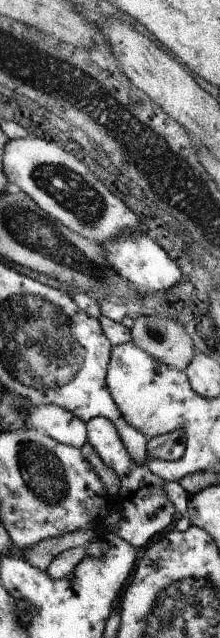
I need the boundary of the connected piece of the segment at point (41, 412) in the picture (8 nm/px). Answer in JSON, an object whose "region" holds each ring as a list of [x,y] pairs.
{"region":[[[31,405],[26,410],[26,426],[46,433],[56,441],[78,449],[88,442],[86,423],[57,405]]]}

